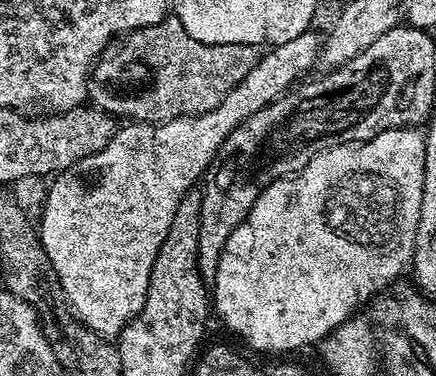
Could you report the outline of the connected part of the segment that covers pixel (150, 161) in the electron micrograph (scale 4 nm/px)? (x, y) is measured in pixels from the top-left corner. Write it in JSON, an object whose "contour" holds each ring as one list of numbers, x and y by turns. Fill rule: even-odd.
{"contour":[[310,30,308,32,304,32,303,34,299,34,299,38,291,38,291,42,283,42,282,44,272,45,272,47,270,47,268,51,266,51,269,53,267,53,266,56,262,55,260,59,258,59,257,65,255,65,253,69,250,70,250,72,247,74,247,78,243,78,243,80,236,84,235,87,230,90,230,92,224,93,219,104,215,106,210,112,204,112,203,114,199,114,198,116,180,116,179,118,168,120,167,122,163,122,162,124,142,124,140,122,126,123,124,126,118,127,116,129,114,136,109,142,107,142,106,146,104,146,103,149,99,150,97,153,91,154,89,157,82,158,81,161,79,161,75,165,71,165,69,169,67,169,65,172,60,173,60,175,58,175,56,179,52,181,54,182,54,184,50,186,49,193,47,193,45,196,45,209,43,209,41,212,41,224,39,222,39,235,41,238,41,245,43,246,43,250,47,254,47,258,51,262,51,266,55,270,55,274,57,275,57,282,61,286,61,296,63,297,64,303,67,305,68,311,70,313,74,312,74,314,72,313,72,315,76,317,76,319,80,321,80,323,84,324,85,327,91,329,92,332,96,334,96,336,102,338,119,337,124,327,127,326,127,324,131,322,132,319,135,319,136,316,140,314,140,311,143,310,144,300,147,298,147,292,149,288,149,275,151,274,151,270,155,266,155,258,159,254,159,246,163,246,163,238,167,238,167,230,171,230,171,218,175,218,175,210,179,206,179,202,182,200,183,197,185,197,185,195,188,194,188,192,190,192,194,185,196,185,193,183,195,183,197,179,199,179,198,181,200,181,202,177,204,177,206,173,208,173,209,165,213,163,213,159,215,158,215,154,219,150,219,146,223,146,223,142,228,138,229,135,231,135,231,133,233,133,233,131,237,129,237,127,239,127,247,118,251,118,251,114,255,114,259,110,263,110,265,107,267,107,267,105,273,103,273,101,275,100,278,100,280,96,283,96,286,92,290,91,290,89,292,89,294,85,296,85,298,81,302,79,302,77,304,77,306,74,309,74,304,74,304,72,311,71,313,68,313,64,315,68,315,65,318,63,319,57,321,55,321,45,323,43,322,37,317,37,315,32,316,31]]}

